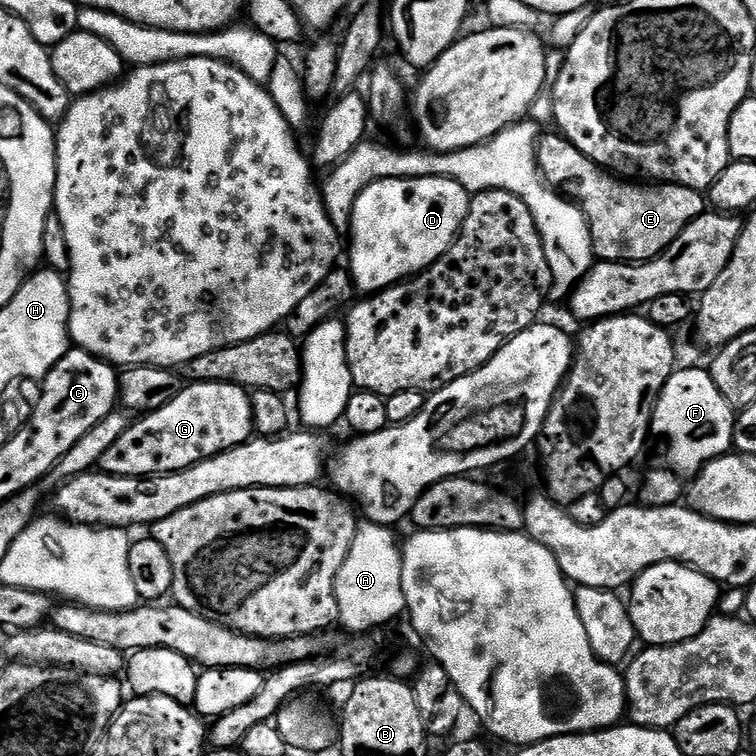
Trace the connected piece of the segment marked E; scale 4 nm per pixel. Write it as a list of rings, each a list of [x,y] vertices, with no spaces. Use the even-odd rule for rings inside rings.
[[[559,134],[541,135],[536,146],[536,164],[548,187],[578,201],[590,226],[592,251],[600,260],[652,260],[706,210],[703,191],[681,184],[629,182],[586,158],[578,146]]]

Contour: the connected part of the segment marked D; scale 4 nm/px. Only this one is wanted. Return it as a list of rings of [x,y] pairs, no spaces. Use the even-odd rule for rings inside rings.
[[[441,176],[379,180],[352,207],[352,283],[360,294],[375,294],[426,271],[456,241],[468,216],[470,194]]]

